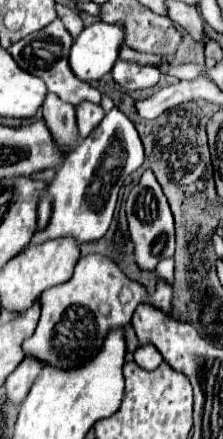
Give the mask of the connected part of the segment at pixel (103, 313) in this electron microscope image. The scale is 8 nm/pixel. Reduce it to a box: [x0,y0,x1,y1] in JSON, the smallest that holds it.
[23,255,171,369]

